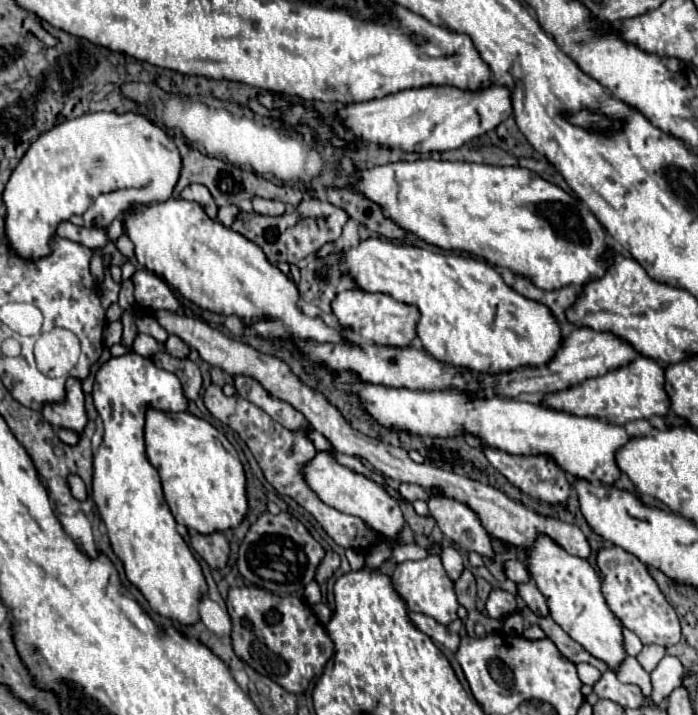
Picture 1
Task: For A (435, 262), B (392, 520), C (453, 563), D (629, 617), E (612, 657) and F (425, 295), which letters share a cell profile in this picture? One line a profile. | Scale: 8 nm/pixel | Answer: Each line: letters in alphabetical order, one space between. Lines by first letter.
A F
B
C
D
E

